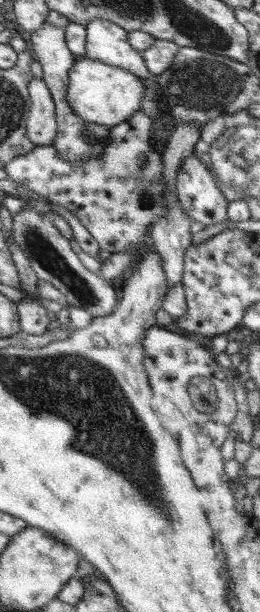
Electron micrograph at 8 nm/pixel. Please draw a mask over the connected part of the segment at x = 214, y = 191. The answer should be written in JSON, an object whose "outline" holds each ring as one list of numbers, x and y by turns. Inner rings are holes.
{"outline":[[192,151,184,157,181,167,177,170,177,199,182,212,191,222,197,222,204,226,223,222,226,219,227,200,220,192,215,177]]}

